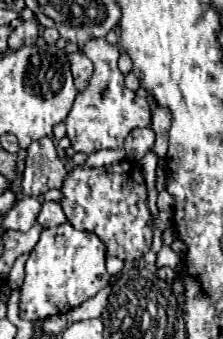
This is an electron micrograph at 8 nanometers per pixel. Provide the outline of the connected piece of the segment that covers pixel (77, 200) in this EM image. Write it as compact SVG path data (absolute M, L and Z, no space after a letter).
M124 159L120 163L88 169L76 167L70 171L68 181L62 185L62 209L68 221L76 229L94 231L104 243L106 253L112 257L124 259L138 259L142 257L152 245L152 215L148 211L148 195L144 175L136 161Z

